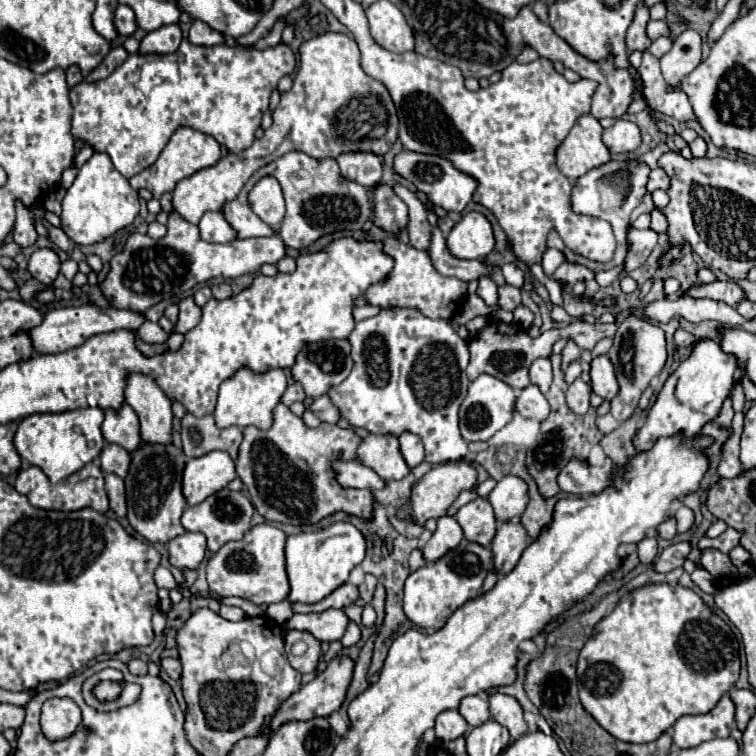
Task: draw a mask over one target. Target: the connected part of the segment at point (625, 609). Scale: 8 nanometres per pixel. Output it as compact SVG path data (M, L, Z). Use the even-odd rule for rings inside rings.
M646 585L614 607L596 627L578 657L580 701L610 735L626 743L656 741L682 715L708 713L738 681L738 641L730 627L696 595L682 585Z

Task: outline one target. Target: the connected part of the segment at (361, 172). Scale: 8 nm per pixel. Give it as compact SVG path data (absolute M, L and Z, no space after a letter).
M348 153L340 155L338 167L346 179L352 179L364 187L374 187L380 183L382 177L382 165L380 157L372 153Z

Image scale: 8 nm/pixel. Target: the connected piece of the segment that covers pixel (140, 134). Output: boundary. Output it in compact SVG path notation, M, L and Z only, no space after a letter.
M184 39L172 57L178 63L180 81L162 81L159 91L153 91L153 97L136 89L136 79L128 73L128 65L138 65L140 71L146 61L160 57L138 53L130 55L106 79L94 83L80 81L70 89L72 135L92 145L96 151L108 153L114 167L124 177L132 177L144 171L144 167L150 167L170 135L182 125L212 135L228 151L240 153L248 149L268 109L270 93L276 89L278 81L296 67L292 49L282 43L274 49L254 51L242 45L198 47Z

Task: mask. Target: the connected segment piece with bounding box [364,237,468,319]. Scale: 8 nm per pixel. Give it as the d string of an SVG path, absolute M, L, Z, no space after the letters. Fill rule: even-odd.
M386 237L382 241L382 253L394 259L394 269L388 273L388 277L376 285L370 285L364 293L364 299L370 305L376 307L416 307L424 311L424 315L432 319L450 319L454 317L454 311L458 313L462 309L462 303L466 299L466 283L460 279L444 277L440 275L434 267L432 261L428 259L426 251L416 251L408 243L398 241L396 237Z

